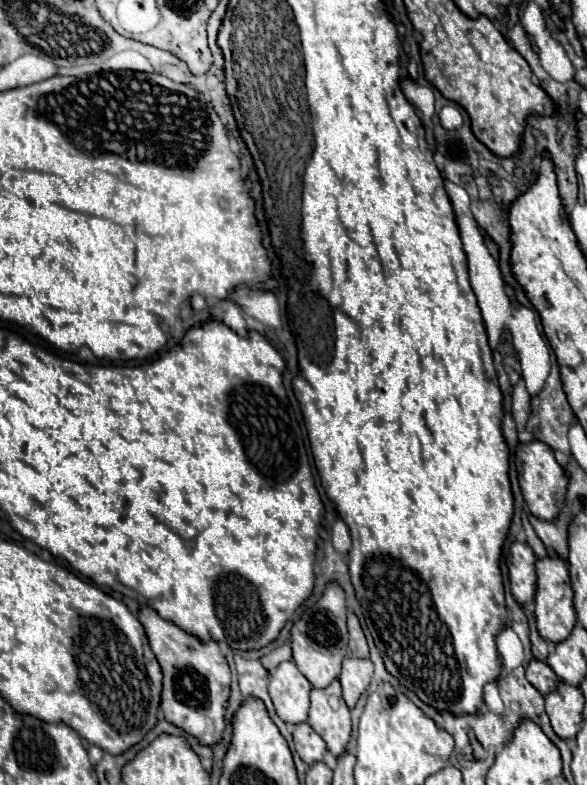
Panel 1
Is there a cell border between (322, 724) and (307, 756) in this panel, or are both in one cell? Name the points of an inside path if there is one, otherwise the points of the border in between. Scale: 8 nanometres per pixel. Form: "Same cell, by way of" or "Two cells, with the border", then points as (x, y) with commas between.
Two cells, with the border (307, 721), (311, 728), (323, 738), (328, 750)

